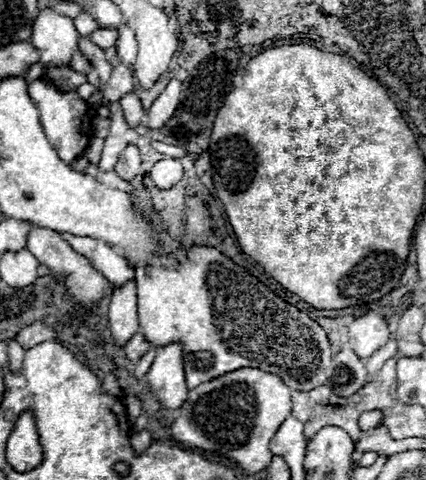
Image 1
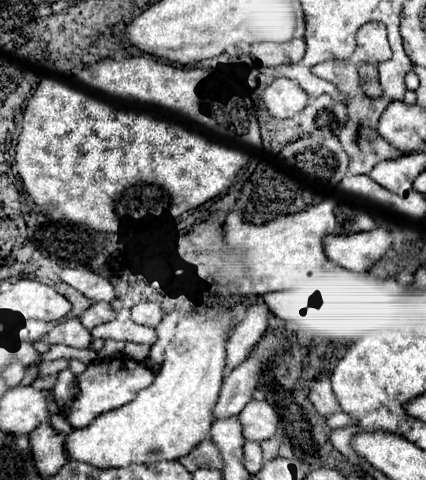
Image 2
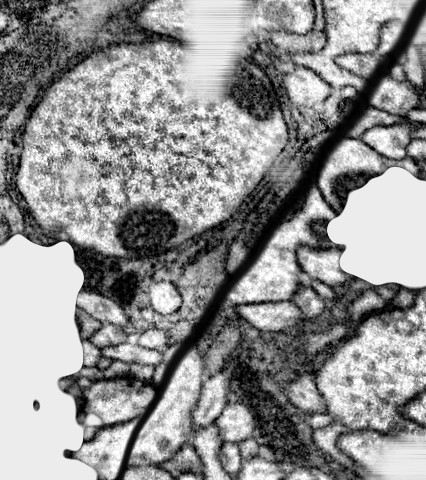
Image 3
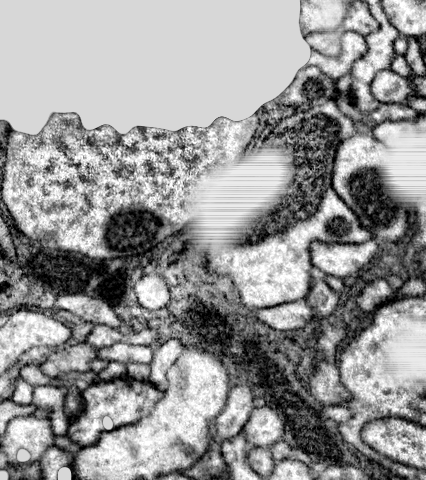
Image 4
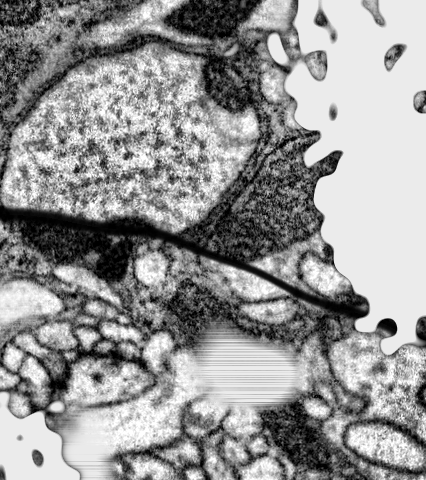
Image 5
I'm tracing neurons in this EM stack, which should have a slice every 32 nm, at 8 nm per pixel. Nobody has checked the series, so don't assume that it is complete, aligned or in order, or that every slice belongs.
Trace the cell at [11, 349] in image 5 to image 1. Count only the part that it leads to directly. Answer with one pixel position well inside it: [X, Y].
[83, 24]

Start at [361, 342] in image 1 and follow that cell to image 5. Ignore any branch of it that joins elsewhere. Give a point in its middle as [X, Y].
[278, 86]

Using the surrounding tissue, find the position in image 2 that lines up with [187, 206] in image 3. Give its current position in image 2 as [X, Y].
[184, 177]

